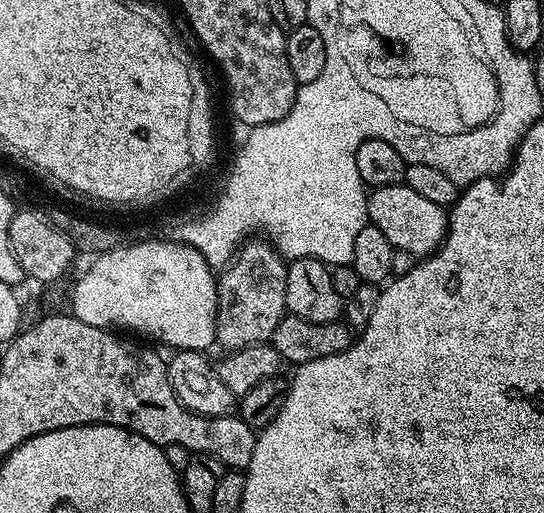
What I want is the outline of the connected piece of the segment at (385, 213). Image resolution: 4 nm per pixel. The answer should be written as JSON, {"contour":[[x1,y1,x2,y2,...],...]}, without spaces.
{"contour":[[395,184,394,186,382,186,371,189,372,197,368,200,367,219,386,238,390,238,392,247,397,252,405,252,417,258,427,258,440,247,444,237,448,235,448,212,438,202,430,202,426,198,420,197,415,190,410,190,410,186,405,184]]}

